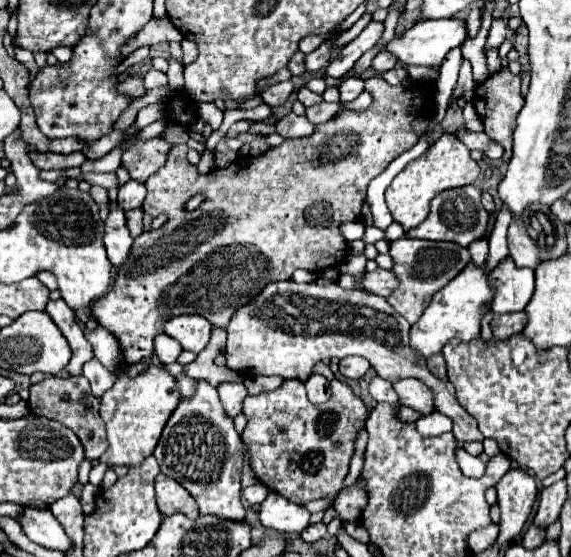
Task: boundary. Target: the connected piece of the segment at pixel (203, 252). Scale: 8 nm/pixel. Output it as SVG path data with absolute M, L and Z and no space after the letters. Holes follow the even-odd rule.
M369 78L365 80L365 90L373 96L367 110L341 110L333 120L315 126L315 132L307 138L287 140L259 158L247 156L225 170L213 170L205 176L187 162L187 144L171 148L165 166L145 182L147 198L143 202L143 210L151 216L167 214L167 224L135 238L129 258L119 268L111 290L91 306L91 316L95 316L99 326L119 338L123 362L135 364L149 360L153 354L153 340L157 334L163 334L163 322L167 322L167 318L199 314L213 326L225 328L235 310L253 300L265 284L289 280L297 268L321 272L343 262L347 242L339 232L339 224L361 218L369 182L381 174L391 160L417 144L419 138L411 122L423 115L422 109L426 109L424 114L429 114L427 106L433 108L434 102L433 86L425 89L413 84L411 88L403 88L389 86L381 78ZM197 192L205 194L205 202L189 212L185 204Z

